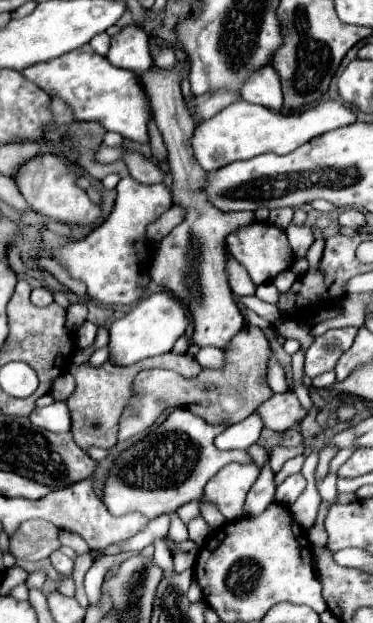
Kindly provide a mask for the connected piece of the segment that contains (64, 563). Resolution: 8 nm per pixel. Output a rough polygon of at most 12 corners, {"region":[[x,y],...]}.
{"region":[[60,550],[50,556],[50,562],[60,574],[72,574],[72,560]]}

